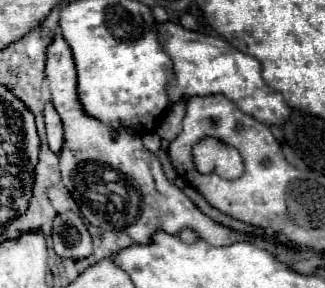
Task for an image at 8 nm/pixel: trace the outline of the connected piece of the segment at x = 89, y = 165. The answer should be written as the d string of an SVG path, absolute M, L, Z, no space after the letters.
M54 36L46 50L44 74L50 84L52 104L64 124L64 146L60 150L62 184L68 188L82 216L92 226L110 224L98 228L128 234L138 244L148 242L150 234L158 228L166 230L168 234L178 234L186 226L194 228L202 240L214 246L224 246L236 240L264 240L224 228L202 214L188 200L188 196L182 194L180 188L168 182L162 172L160 160L156 158L156 154L144 148L138 132L130 130L124 124L114 130L98 118L86 114L76 94L76 64L72 58L72 50L68 50L68 44L62 36Z

